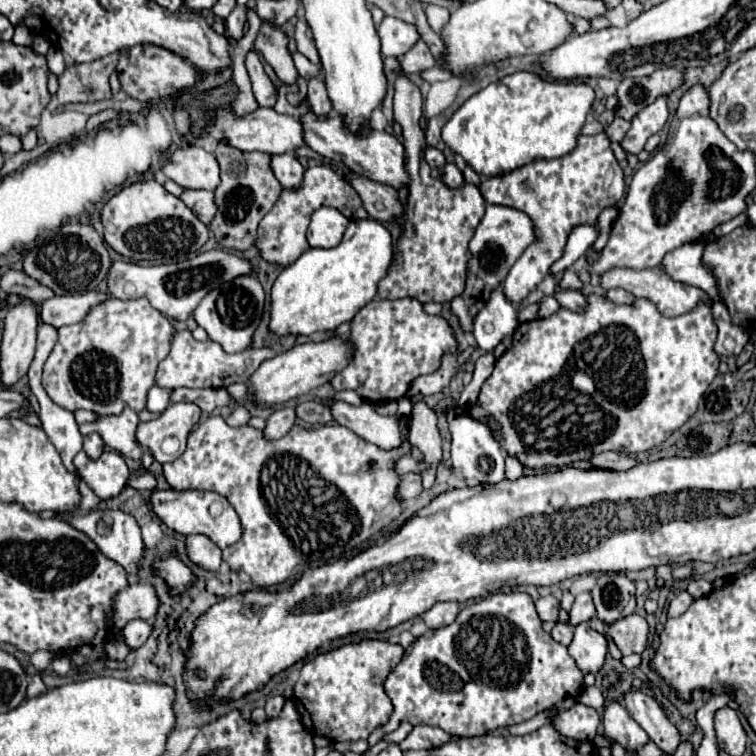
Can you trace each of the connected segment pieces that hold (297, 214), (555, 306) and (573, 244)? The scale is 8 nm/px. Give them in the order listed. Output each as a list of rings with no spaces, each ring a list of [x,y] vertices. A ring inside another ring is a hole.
[[[313,166],[305,172],[305,180],[303,180],[301,188],[297,192],[283,190],[279,200],[271,208],[271,212],[267,212],[263,216],[263,220],[259,222],[259,234],[257,234],[255,244],[261,250],[261,256],[267,262],[275,262],[275,264],[281,264],[281,266],[293,264],[303,252],[307,252],[311,248],[307,244],[305,234],[307,234],[311,214],[321,206],[335,206],[349,220],[359,220],[359,218],[369,216],[363,208],[363,202],[361,202],[359,194],[355,192],[355,188],[349,184],[349,180],[345,176],[337,174],[329,166]]]
[[[545,296],[545,298],[541,298],[541,302],[539,302],[539,316],[541,316],[541,318],[549,318],[549,316],[555,314],[559,308],[561,308],[561,306],[559,306],[559,302],[557,302],[553,296]]]
[[[587,224],[573,226],[567,236],[567,244],[563,248],[563,256],[557,262],[553,262],[553,266],[549,268],[549,274],[555,276],[555,274],[561,274],[563,270],[567,270],[577,258],[581,258],[587,252],[587,248],[595,242],[595,238],[597,238],[597,232],[593,232],[591,226],[587,226]]]

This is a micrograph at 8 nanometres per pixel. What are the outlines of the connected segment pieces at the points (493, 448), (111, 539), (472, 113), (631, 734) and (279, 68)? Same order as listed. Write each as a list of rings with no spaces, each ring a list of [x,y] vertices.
[[[457,408],[449,412],[449,432],[451,432],[451,464],[453,468],[459,468],[465,478],[477,478],[481,484],[497,484],[505,478],[505,456],[487,424],[471,418],[465,410]]]
[[[93,510],[89,514],[73,514],[73,516],[65,514],[65,516],[59,516],[59,518],[67,520],[71,526],[85,532],[107,558],[121,564],[129,574],[135,576],[139,572],[139,560],[143,556],[145,546],[143,546],[143,540],[141,540],[141,528],[131,514],[125,514],[121,510]]]
[[[517,72],[473,94],[443,126],[443,142],[481,176],[503,176],[541,158],[561,158],[575,150],[577,136],[591,110],[595,92],[583,82],[549,82],[531,72]]]
[[[611,702],[609,706],[605,706],[603,730],[607,738],[619,742],[629,752],[635,752],[649,740],[645,730],[629,716],[629,712],[625,712],[619,702]]]
[[[261,22],[261,28],[257,32],[253,46],[261,52],[265,62],[275,70],[277,78],[283,84],[297,84],[299,72],[293,64],[293,56],[287,48],[287,42],[289,42],[289,36],[279,26]]]

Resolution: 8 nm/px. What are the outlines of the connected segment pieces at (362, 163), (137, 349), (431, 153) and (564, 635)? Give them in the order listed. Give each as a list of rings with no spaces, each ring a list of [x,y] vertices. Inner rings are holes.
[[[309,112],[307,116],[301,116],[301,122],[305,124],[305,142],[317,154],[331,158],[335,162],[343,162],[355,174],[365,176],[379,184],[393,186],[395,190],[409,186],[409,174],[405,170],[405,146],[395,136],[371,128],[355,136],[343,126],[341,116],[337,116],[335,112],[333,116],[329,116],[329,120],[317,120],[317,116]]]
[[[109,298],[105,304],[101,304],[101,308],[93,308],[85,320],[59,328],[59,340],[43,366],[43,388],[55,404],[69,412],[79,408],[93,410],[101,416],[121,414],[123,408],[141,412],[147,404],[147,392],[155,384],[157,364],[169,354],[169,336],[173,336],[173,332],[175,328],[169,324],[169,320],[157,312],[149,300]]]
[[[427,148],[425,152],[425,162],[433,168],[433,170],[439,170],[445,166],[445,156],[437,150],[437,148]]]
[[[555,622],[553,630],[551,630],[551,636],[553,636],[553,640],[557,640],[559,644],[565,644],[565,646],[569,646],[569,640],[573,640],[573,628],[571,628],[569,624]]]

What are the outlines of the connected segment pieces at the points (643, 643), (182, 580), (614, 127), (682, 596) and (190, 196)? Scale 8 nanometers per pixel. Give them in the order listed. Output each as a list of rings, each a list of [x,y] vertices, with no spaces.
[[[631,614],[627,618],[621,618],[617,624],[611,624],[609,636],[619,646],[623,656],[643,654],[649,640],[649,624],[643,616]]]
[[[167,556],[167,558],[155,560],[153,568],[157,568],[159,574],[161,574],[161,578],[167,580],[167,584],[171,586],[171,594],[183,592],[195,580],[195,576],[191,574],[191,570],[179,558],[175,558],[175,556]]]
[[[615,118],[607,128],[605,128],[605,134],[611,142],[621,142],[627,134],[627,130],[631,128],[631,122],[623,120],[623,118]]]
[[[679,592],[669,604],[669,616],[681,616],[691,606],[691,602],[693,598],[689,592]]]
[[[185,190],[181,200],[187,204],[187,208],[203,222],[203,224],[211,224],[215,212],[217,212],[217,204],[213,198],[213,192],[205,192],[205,190]]]

